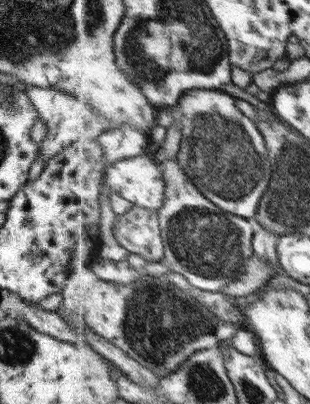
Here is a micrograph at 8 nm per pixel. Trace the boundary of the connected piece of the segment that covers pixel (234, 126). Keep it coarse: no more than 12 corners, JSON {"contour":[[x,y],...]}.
{"contour":[[222,89],[165,108],[179,161],[223,210],[255,218],[276,168]]}

